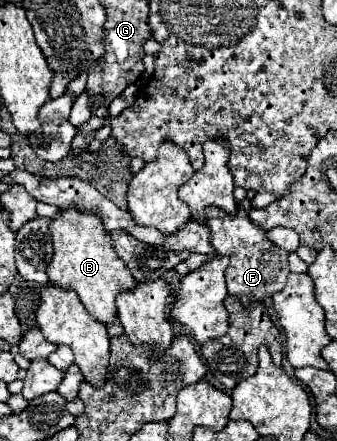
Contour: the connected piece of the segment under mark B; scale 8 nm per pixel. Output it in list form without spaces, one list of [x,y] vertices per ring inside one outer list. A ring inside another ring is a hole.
[[[61,209],[61,215],[51,219],[49,231],[53,241],[53,259],[47,267],[49,281],[53,285],[73,289],[95,319],[109,323],[117,315],[115,295],[137,285],[125,263],[113,249],[111,233],[103,227],[101,219],[95,213],[81,209]]]

